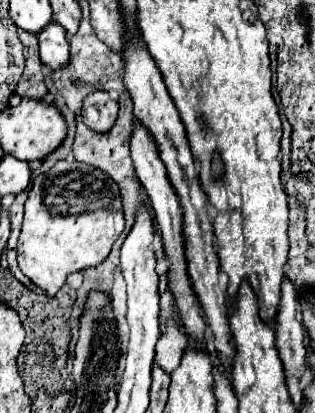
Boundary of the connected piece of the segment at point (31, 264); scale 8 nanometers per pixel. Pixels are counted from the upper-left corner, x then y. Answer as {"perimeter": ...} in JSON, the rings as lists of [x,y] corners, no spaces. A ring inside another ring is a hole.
{"perimeter":[[[57,161],[47,173],[35,177],[29,197],[25,201],[25,219],[17,243],[17,261],[25,277],[29,277],[37,287],[45,289],[47,295],[55,295],[65,283],[69,273],[81,271],[85,267],[99,265],[111,251],[113,243],[125,229],[123,209],[119,189],[109,175],[101,169],[77,161]]]}

